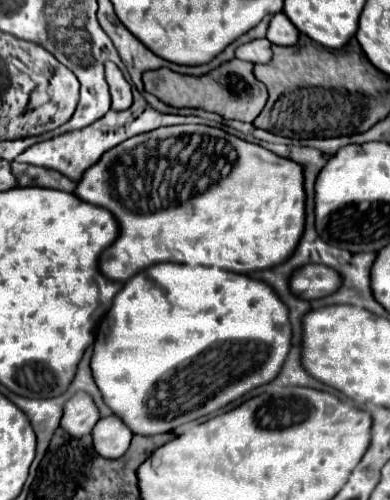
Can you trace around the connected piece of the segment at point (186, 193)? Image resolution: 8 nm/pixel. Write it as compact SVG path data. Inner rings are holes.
M165 126L133 136L105 152L103 158L83 174L75 194L85 202L111 210L119 222L119 238L99 260L101 272L117 282L125 282L159 262L217 266L239 274L267 270L283 264L283 260L295 252L295 244L299 244L305 228L307 196L299 164L211 126ZM205 182L213 184L205 188Z

